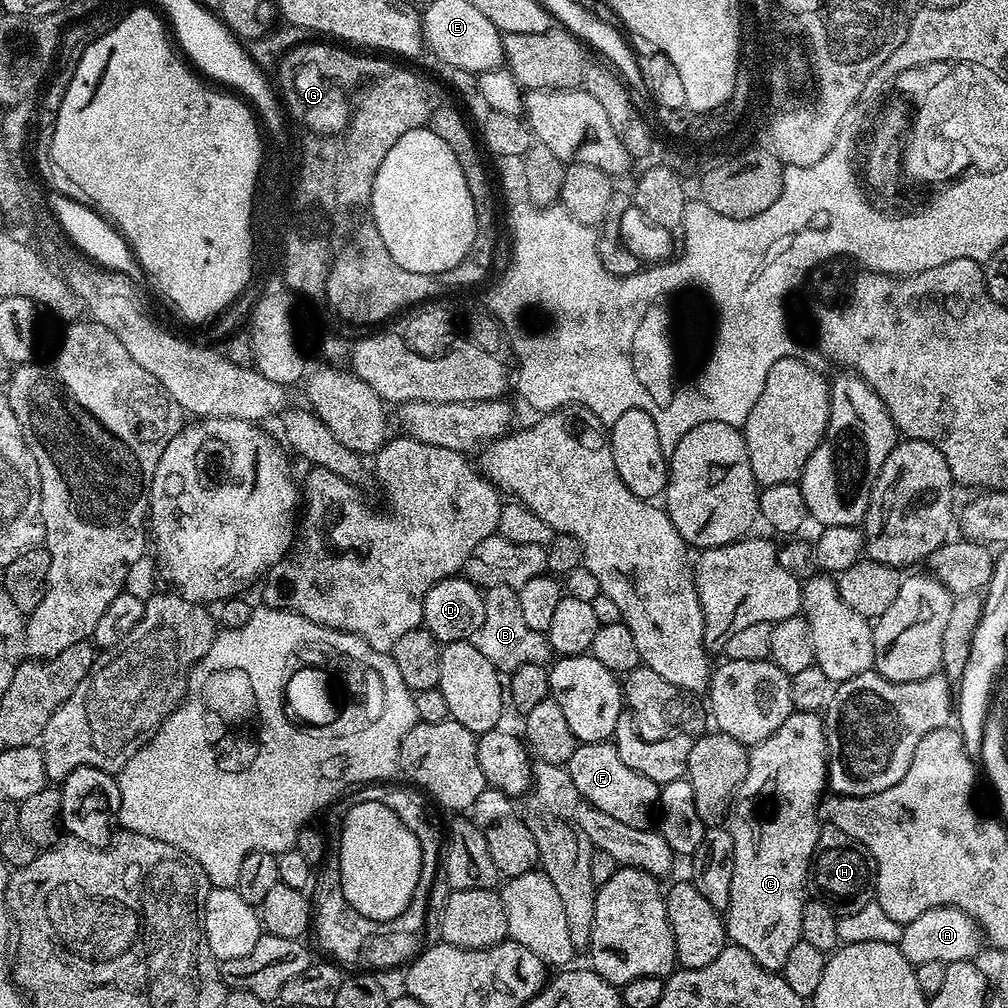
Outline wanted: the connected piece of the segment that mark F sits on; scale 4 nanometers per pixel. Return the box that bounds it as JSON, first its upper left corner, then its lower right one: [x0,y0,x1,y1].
[566,743,661,828]

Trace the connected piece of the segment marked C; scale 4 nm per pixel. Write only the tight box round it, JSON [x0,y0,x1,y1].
[726,710,827,973]

